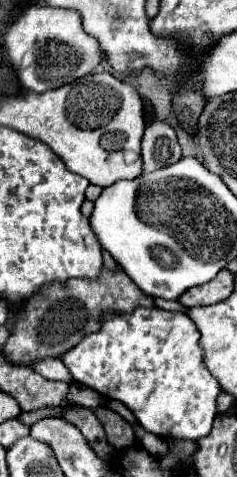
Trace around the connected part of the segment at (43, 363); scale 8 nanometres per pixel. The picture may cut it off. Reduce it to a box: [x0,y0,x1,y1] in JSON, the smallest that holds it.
[33,357,71,383]

